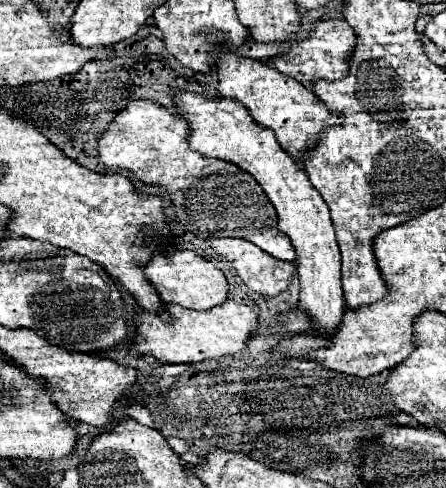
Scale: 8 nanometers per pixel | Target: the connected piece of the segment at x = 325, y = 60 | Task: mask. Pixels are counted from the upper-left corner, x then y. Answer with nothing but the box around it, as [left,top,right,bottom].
[273,19,357,87]

